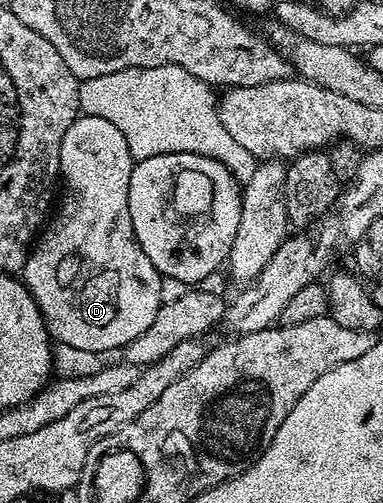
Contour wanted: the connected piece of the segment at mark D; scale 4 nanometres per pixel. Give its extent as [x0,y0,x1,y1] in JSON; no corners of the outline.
[21,114,163,356]

